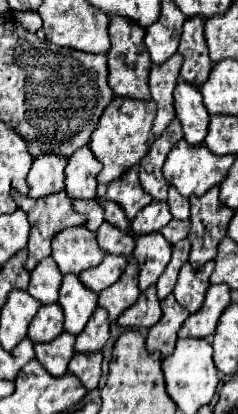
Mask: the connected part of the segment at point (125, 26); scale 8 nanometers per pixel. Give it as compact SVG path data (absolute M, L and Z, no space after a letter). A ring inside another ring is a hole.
M110 16L110 42L112 48L106 54L108 56L108 84L114 90L116 96L128 96L128 98L138 98L138 100L148 100L150 90L148 90L148 74L150 74L150 56L144 46L144 28L140 24L132 24L132 20L124 16Z

